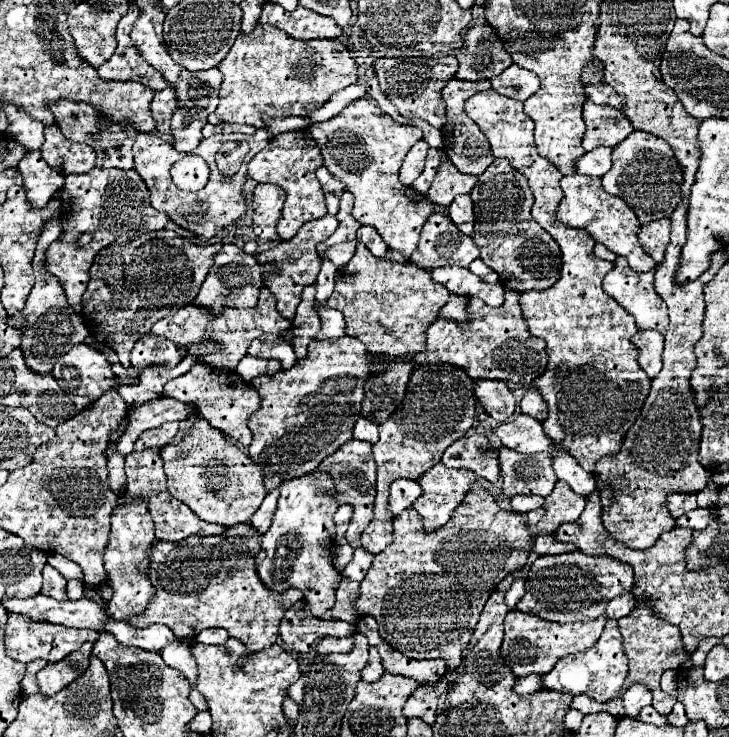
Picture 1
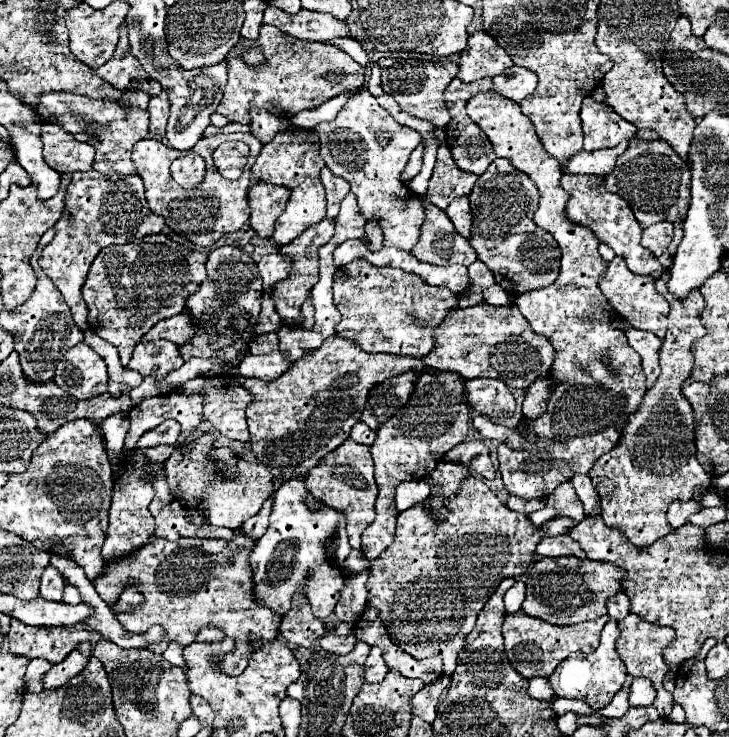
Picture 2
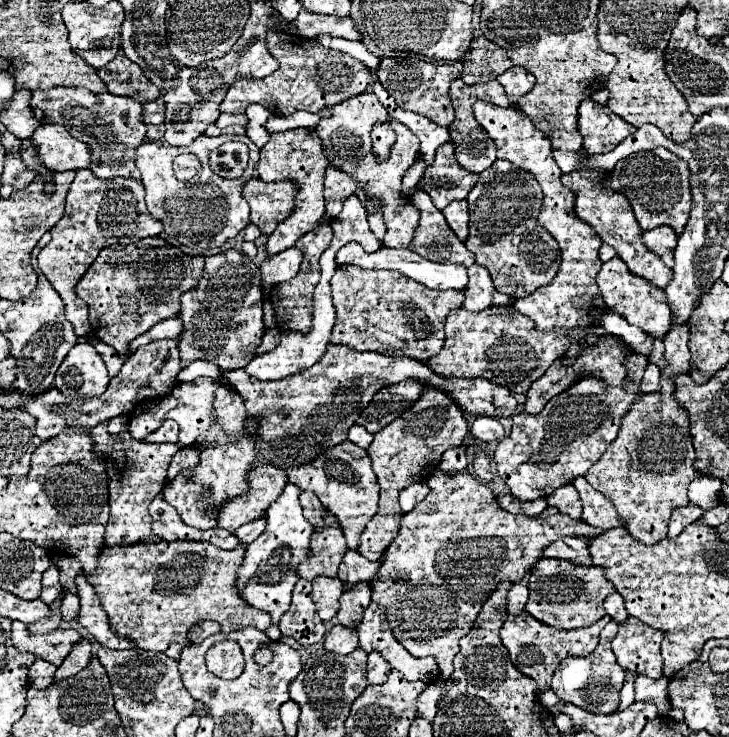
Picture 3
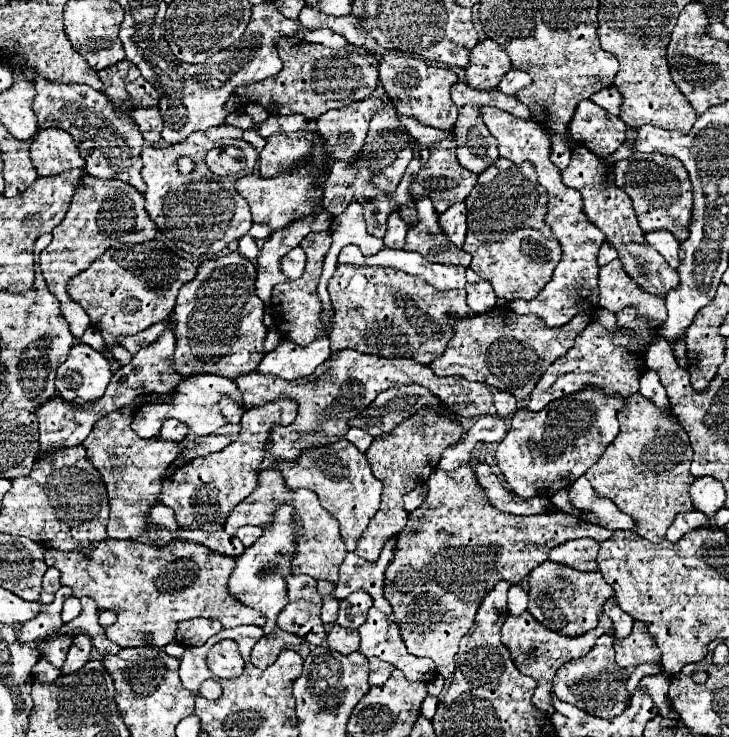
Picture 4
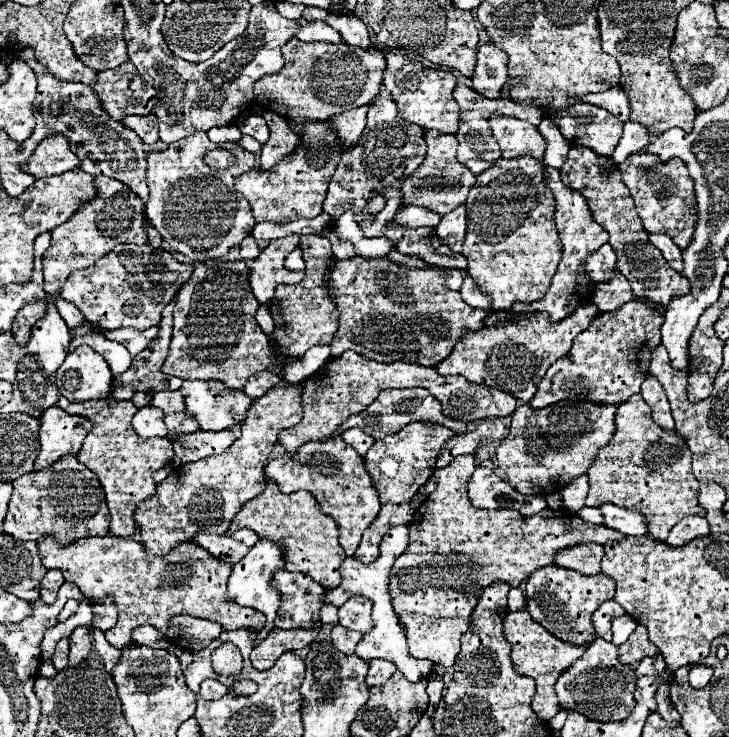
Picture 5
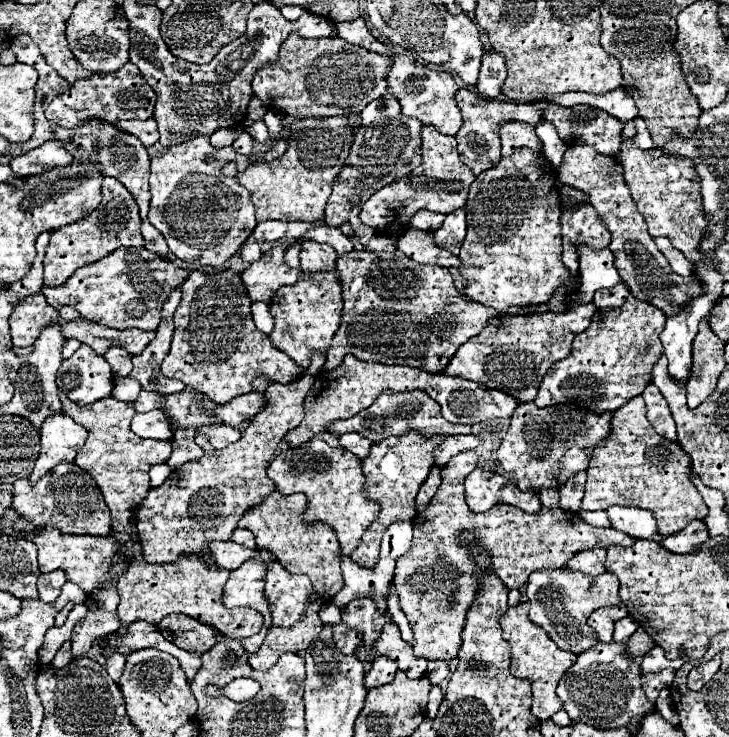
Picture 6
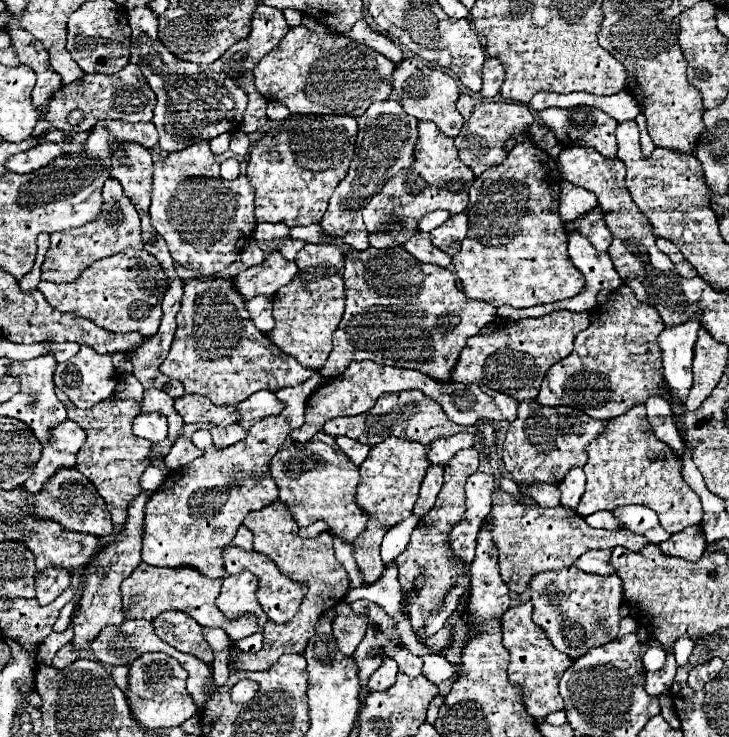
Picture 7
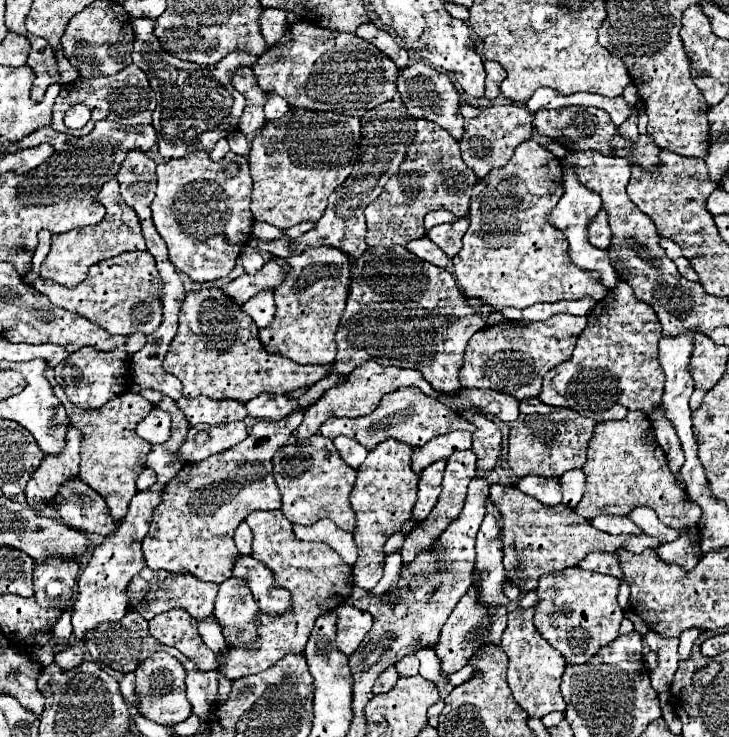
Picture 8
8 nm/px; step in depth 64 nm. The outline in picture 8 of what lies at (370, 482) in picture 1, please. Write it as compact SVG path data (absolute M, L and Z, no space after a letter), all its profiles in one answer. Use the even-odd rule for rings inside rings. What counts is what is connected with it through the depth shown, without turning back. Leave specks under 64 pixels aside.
M314 434L308 440L290 440L272 458L274 478L282 492L282 512L292 524L314 524L320 518L330 518L338 528L354 532L356 514L350 508L350 492L354 488L356 470L340 460L330 438Z

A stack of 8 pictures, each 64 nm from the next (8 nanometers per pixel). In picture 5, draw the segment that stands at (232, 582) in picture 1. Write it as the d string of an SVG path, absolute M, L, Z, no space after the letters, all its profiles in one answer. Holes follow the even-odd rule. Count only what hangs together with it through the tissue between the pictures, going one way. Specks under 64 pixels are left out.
M110 534L104 538L92 536L76 540L68 546L60 546L56 540L52 540L52 536L46 536L46 540L36 540L36 544L46 570L60 568L66 582L76 584L88 600L100 600L108 594L116 598L120 618L118 624L106 632L106 640L114 648L128 648L132 644L132 630L142 624L154 626L164 636L168 630L168 620L178 614L218 622L228 632L238 628L260 632L264 628L266 620L262 612L232 604L226 598L226 580L232 566L218 562L198 544L180 544L166 556L152 556L140 542ZM231 642L224 643L212 654L212 666L222 676L234 676L242 668L242 656L240 650Z

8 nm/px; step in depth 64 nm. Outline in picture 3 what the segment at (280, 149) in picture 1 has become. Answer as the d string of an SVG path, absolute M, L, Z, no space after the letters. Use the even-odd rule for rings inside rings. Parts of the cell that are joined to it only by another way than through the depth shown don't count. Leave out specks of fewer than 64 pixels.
M306 128L272 134L268 144L260 150L260 162L256 164L256 170L264 182L292 180L298 186L296 210L282 224L278 224L278 228L272 232L270 240L266 242L268 256L274 256L278 252L292 248L306 232L312 232L318 226L324 214L324 196L322 196L324 188L322 186L324 186L324 172L328 166L330 164L328 164L328 158L324 156L320 136L316 136L314 130L306 130Z

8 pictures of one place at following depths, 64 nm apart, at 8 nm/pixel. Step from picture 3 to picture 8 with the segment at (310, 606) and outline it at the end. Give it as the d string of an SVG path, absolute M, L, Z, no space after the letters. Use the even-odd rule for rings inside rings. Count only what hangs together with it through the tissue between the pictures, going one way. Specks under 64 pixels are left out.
M238 556L234 564L234 576L246 580L254 600L266 614L282 614L290 608L290 594L284 588L274 586L272 572L252 556Z

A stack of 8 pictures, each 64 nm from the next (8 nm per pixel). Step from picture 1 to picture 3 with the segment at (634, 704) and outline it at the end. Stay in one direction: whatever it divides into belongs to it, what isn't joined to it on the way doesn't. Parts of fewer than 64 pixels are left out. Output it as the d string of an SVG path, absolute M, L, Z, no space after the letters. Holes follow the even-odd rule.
M638 676L636 678L636 700L656 704L660 716L666 716L668 714L668 696L666 696L668 682L670 680L666 676L658 680L652 680L648 676Z

